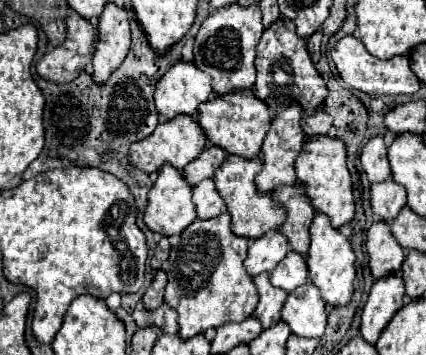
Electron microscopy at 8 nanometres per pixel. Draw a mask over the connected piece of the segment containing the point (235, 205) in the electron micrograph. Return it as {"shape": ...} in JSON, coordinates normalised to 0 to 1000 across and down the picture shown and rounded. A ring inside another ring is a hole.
{"shape":[[[533,434],[514,485],[505,485],[505,496],[500,496],[505,524],[509,524],[514,546],[523,552],[533,592],[542,603],[542,648],[570,670],[608,670],[627,648],[655,642],[664,631],[664,608],[674,608],[674,597],[664,597],[664,586],[646,586],[646,575],[636,575],[636,541],[603,535],[594,501],[613,479],[613,462],[617,462],[613,445],[570,451],[566,439]]]}

